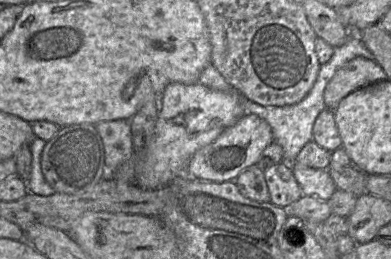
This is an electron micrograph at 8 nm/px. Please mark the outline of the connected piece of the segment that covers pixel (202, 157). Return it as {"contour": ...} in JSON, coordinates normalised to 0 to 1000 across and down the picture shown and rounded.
{"contour":[[[624,440],[547,548],[499,587],[486,618],[478,676],[540,703],[601,699],[616,664],[657,637],[670,587],[696,548],[698,517],[688,479],[652,440]]]}

